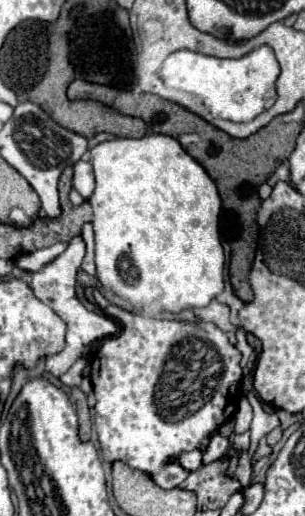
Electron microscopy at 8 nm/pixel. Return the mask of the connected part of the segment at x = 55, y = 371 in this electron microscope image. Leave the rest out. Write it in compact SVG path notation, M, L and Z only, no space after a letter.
M76 237L70 241L68 249L58 255L52 263L44 265L44 269L36 271L32 275L32 291L34 295L44 303L48 305L54 313L60 315L60 319L66 323L66 347L56 353L56 355L50 355L44 359L46 363L46 371L54 377L60 377L62 373L66 373L74 363L76 359L80 359L82 351L88 347L92 341L100 339L100 337L108 337L108 335L114 335L116 333L116 323L112 319L108 319L106 315L102 313L90 313L76 297L76 271L80 269L80 263L84 259L84 251L86 251L86 245L82 241L82 237Z

